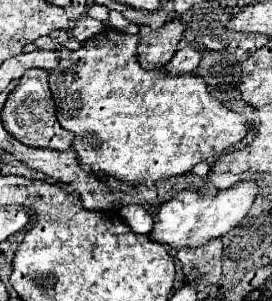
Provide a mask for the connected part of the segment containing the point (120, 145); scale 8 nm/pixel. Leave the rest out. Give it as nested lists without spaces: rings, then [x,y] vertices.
[[[104,30],[78,50],[62,48],[58,68],[50,72],[50,90],[56,102],[58,122],[76,134],[74,150],[84,166],[90,166],[96,174],[114,176],[132,184],[156,182],[190,172],[196,164],[222,154],[246,136],[246,118],[212,98],[202,76],[192,72],[168,74],[164,68],[144,70],[138,62],[136,48],[138,36]]]

